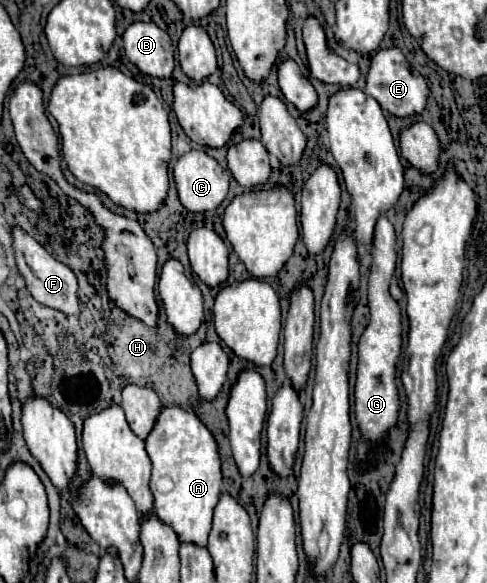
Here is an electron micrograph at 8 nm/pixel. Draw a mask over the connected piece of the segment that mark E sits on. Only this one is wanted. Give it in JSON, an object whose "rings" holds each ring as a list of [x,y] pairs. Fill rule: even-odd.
{"rings":[[[396,47],[392,49],[380,49],[370,65],[368,77],[366,77],[366,89],[364,89],[370,97],[374,97],[390,115],[396,117],[414,117],[420,115],[426,107],[426,99],[428,99],[428,87],[424,77],[416,71],[412,71],[408,59],[404,57],[404,53]]]}

